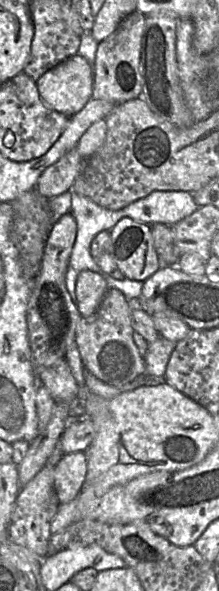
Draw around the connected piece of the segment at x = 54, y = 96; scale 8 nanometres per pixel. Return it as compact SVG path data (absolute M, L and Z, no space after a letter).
M80 54L59 63L36 82L42 100L68 117L79 112L92 99L93 69Z

